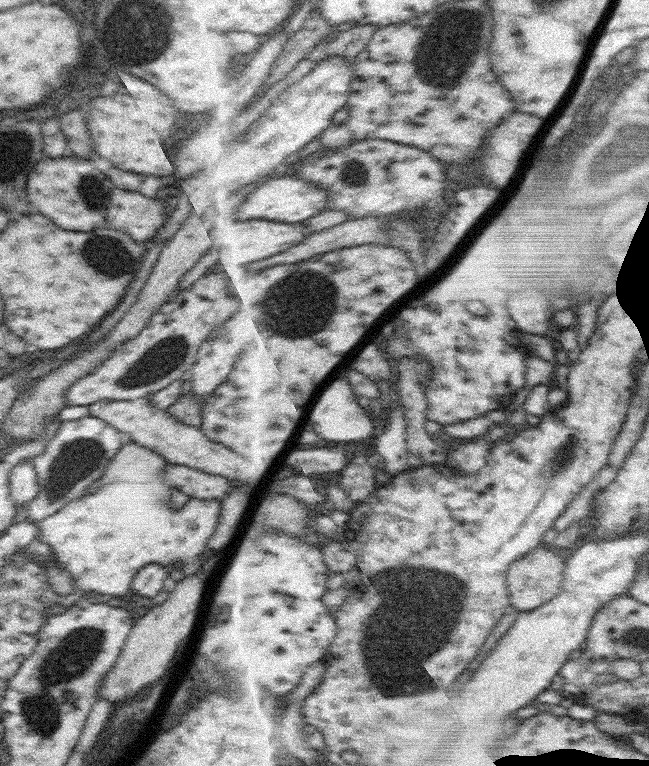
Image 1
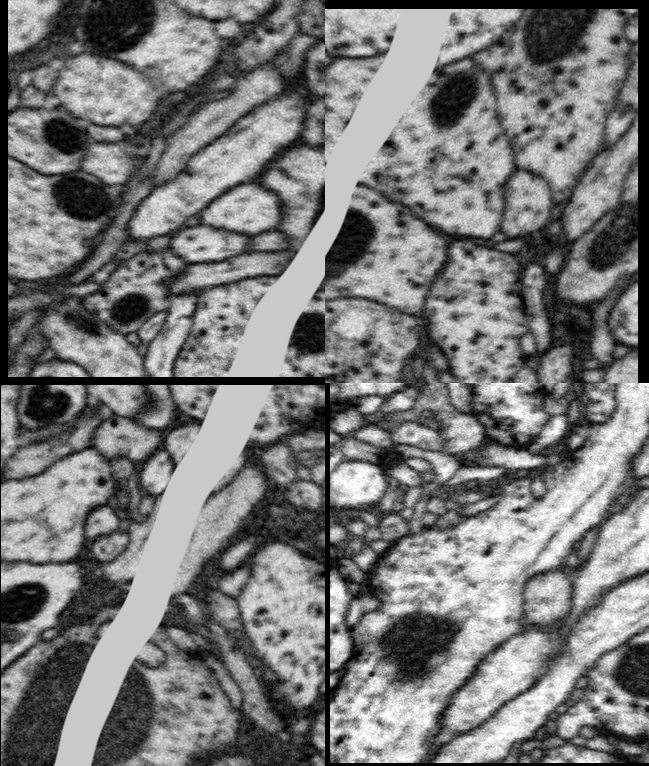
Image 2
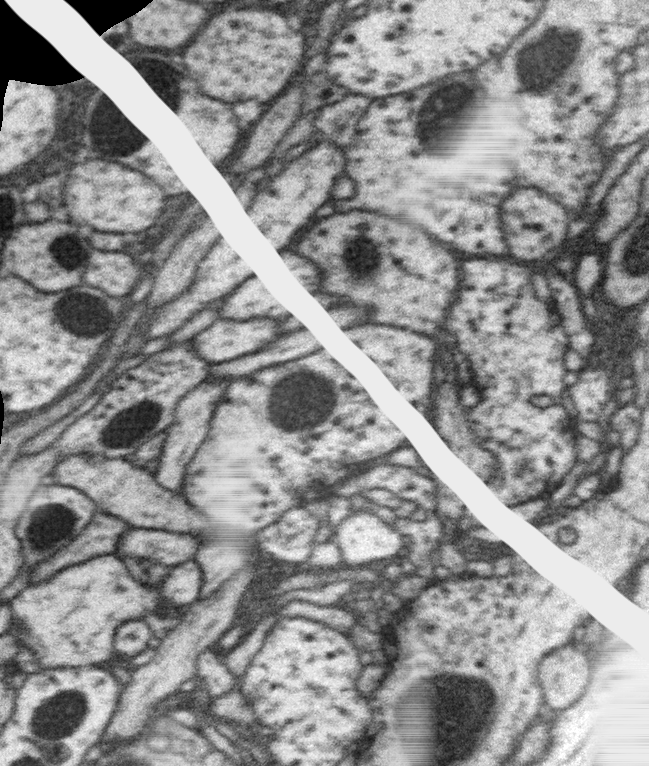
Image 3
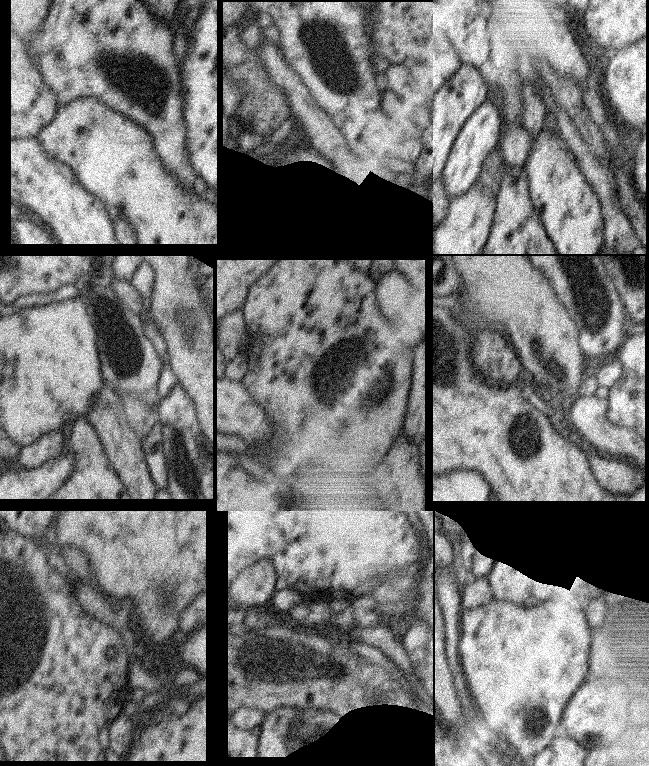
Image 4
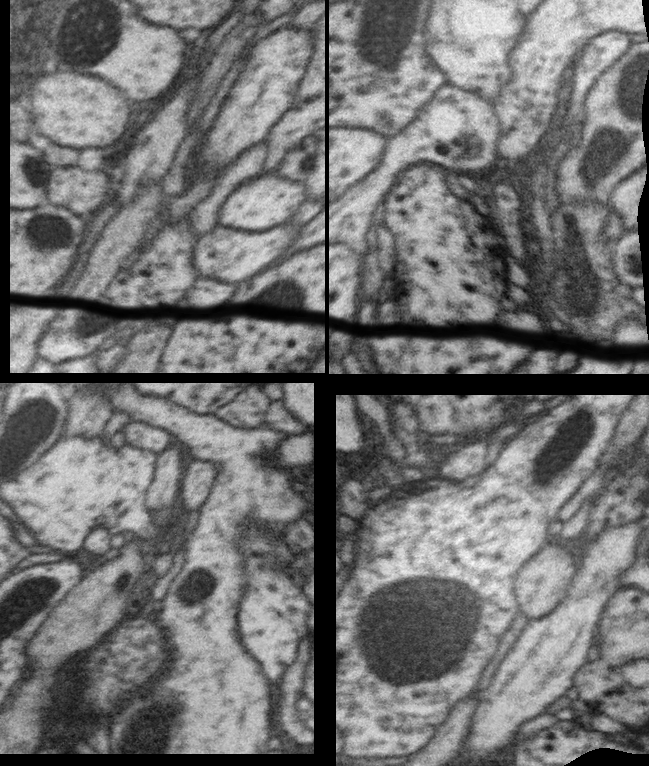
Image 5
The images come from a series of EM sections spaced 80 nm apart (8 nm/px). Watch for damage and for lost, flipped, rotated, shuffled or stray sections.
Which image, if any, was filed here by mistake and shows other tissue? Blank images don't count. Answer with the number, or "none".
none

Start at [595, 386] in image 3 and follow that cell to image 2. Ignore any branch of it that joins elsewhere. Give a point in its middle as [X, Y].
[555, 365]

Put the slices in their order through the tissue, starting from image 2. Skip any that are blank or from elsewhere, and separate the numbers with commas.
2, 3, 1, 5, 4

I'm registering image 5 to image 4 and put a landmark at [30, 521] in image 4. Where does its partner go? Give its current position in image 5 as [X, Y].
[290, 609]

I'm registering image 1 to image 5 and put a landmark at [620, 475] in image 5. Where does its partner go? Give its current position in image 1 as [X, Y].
[609, 499]

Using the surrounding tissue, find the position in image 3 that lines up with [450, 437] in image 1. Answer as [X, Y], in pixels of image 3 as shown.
[478, 543]

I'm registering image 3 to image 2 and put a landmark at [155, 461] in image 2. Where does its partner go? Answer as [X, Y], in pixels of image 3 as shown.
[185, 568]

